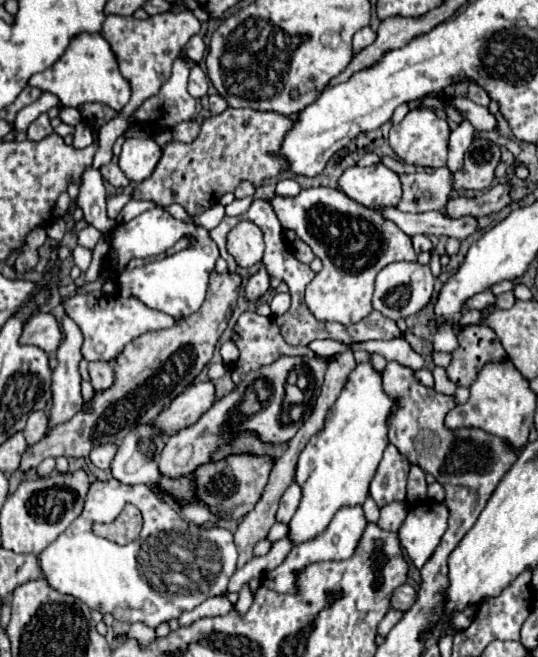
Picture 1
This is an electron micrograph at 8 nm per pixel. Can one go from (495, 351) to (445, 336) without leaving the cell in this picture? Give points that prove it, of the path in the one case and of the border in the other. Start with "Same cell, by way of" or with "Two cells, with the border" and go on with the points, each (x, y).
Two cells, with the border (451, 353), (455, 352), (459, 346), (457, 330)

